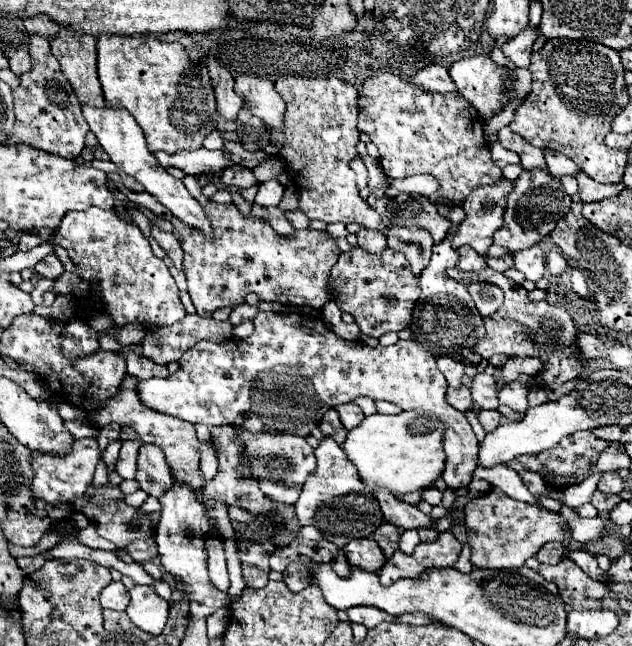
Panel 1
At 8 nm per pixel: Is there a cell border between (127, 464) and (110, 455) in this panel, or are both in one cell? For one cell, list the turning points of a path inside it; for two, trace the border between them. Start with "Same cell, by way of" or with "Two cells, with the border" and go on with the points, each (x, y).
Two cells, with the border (114, 470), (119, 457), (119, 452), (123, 440)

